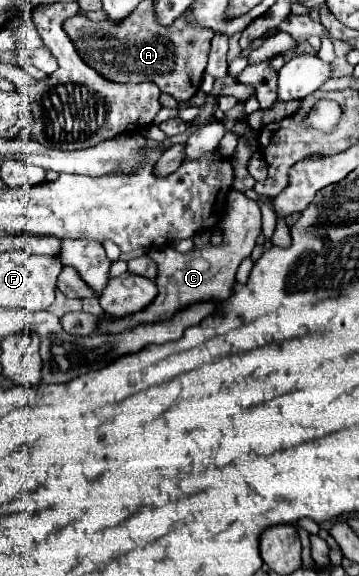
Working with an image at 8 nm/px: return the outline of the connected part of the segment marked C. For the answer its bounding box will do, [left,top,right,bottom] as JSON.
[95,191,261,333]

